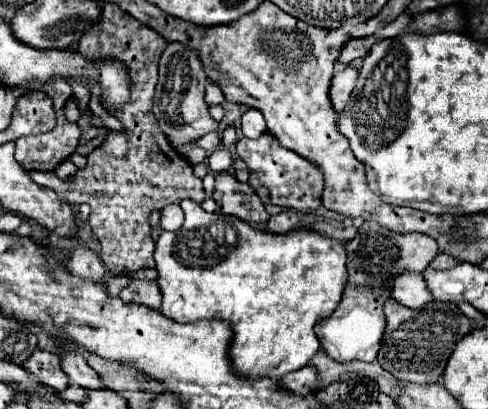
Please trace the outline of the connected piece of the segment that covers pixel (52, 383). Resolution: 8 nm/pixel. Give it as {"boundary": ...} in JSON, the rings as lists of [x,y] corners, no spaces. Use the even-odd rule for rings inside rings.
{"boundary":[[[35,350],[33,356],[27,358],[27,364],[23,364],[23,368],[25,368],[27,372],[31,372],[41,384],[47,384],[49,388],[65,390],[67,384],[69,384],[69,378],[67,378],[67,374],[61,370],[59,356],[57,356],[57,354]]]}

